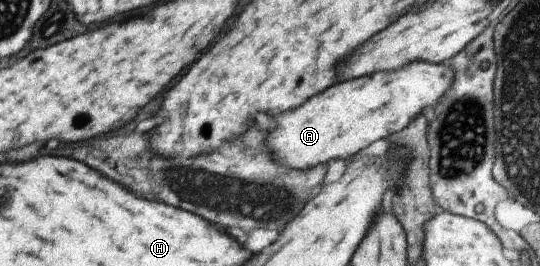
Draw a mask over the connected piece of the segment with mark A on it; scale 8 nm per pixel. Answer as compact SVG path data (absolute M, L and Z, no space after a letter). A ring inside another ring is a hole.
M417 62L401 69L399 73L373 73L371 77L361 77L339 85L331 85L331 89L329 87L323 89L323 93L309 97L299 107L285 113L275 113L273 117L275 125L266 131L264 147L267 147L268 155L277 165L298 172L305 172L313 168L313 165L325 163L329 159L343 159L343 157L355 155L365 145L403 129L413 117L422 114L423 107L434 108L436 101L443 96L449 84L454 85L455 78L452 75L452 70L446 63Z

